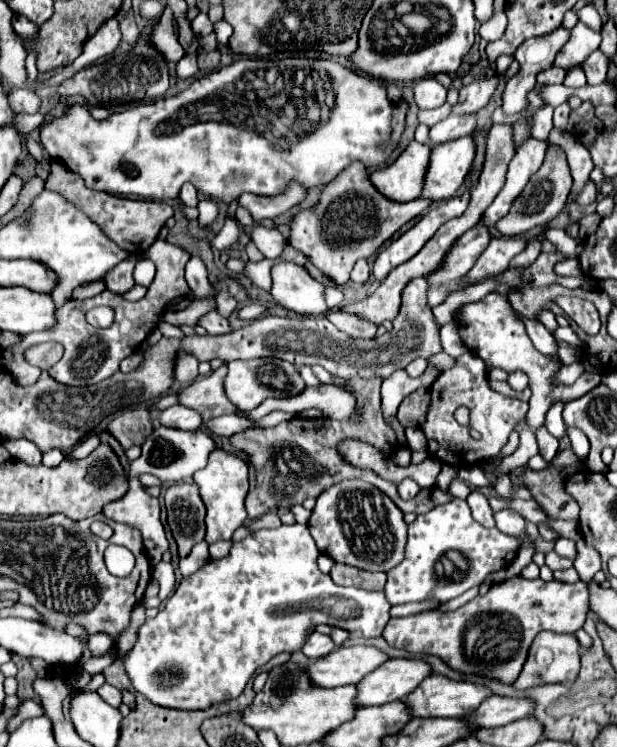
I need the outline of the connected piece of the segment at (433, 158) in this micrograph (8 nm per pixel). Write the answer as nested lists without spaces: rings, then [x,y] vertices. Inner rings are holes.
[[[471,136],[435,146],[429,156],[421,198],[431,202],[443,202],[451,198],[463,184],[473,156],[475,144]]]

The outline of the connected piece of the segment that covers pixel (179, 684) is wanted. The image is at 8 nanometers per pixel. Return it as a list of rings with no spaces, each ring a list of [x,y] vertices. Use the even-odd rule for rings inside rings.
[[[303,524],[257,530],[241,542],[235,542],[225,558],[209,560],[201,570],[183,578],[173,596],[159,608],[157,616],[141,624],[137,640],[127,654],[117,652],[117,646],[111,646],[107,654],[123,662],[133,690],[153,704],[179,710],[205,710],[221,700],[237,698],[259,666],[281,652],[291,654],[301,650],[307,636],[321,624],[357,632],[365,638],[381,636],[391,608],[385,594],[337,586],[329,574],[317,568],[319,554],[313,536]],[[165,672],[177,672],[177,678],[165,676]]]

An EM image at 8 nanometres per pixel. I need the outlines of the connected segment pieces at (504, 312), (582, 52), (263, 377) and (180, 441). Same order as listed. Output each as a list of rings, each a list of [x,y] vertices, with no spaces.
[[[489,292],[483,300],[479,302],[469,302],[469,304],[463,304],[459,308],[459,314],[457,314],[457,326],[459,326],[459,336],[463,340],[463,344],[473,352],[477,354],[479,358],[485,360],[487,366],[491,368],[501,368],[505,372],[515,372],[515,370],[521,370],[529,376],[529,388],[533,390],[533,396],[529,400],[529,412],[527,412],[527,426],[529,430],[537,430],[543,426],[545,422],[545,414],[547,410],[551,408],[553,402],[561,400],[561,402],[569,402],[569,400],[577,400],[581,398],[583,394],[591,392],[597,384],[601,384],[601,376],[599,374],[591,374],[591,372],[583,372],[583,376],[579,376],[575,380],[575,384],[571,386],[563,386],[563,384],[557,384],[555,376],[557,372],[561,370],[561,360],[553,358],[553,356],[545,356],[541,354],[531,338],[527,336],[527,330],[525,330],[525,322],[513,312],[509,300],[503,296],[503,294],[497,294],[497,292]]]
[[[579,20],[577,26],[571,30],[571,38],[567,40],[567,44],[563,44],[561,52],[557,54],[555,66],[559,68],[579,66],[593,50],[599,48],[599,44],[601,44],[601,34],[593,32]]]
[[[257,358],[257,360],[235,360],[229,362],[229,372],[223,380],[223,388],[227,398],[239,408],[239,410],[253,410],[257,408],[265,398],[285,398],[293,396],[303,390],[303,380],[297,372],[297,368],[291,362],[283,362],[279,358]]]
[[[159,426],[151,432],[151,436],[143,444],[143,452],[137,460],[131,462],[131,476],[139,474],[153,474],[161,482],[181,482],[185,478],[191,478],[197,470],[205,468],[209,452],[215,448],[215,442],[211,436],[203,430],[177,430],[177,428],[165,428]]]

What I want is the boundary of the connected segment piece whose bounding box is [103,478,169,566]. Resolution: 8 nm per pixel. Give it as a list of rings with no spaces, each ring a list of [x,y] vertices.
[[[131,478],[129,490],[121,500],[113,500],[105,504],[103,514],[111,520],[129,524],[137,528],[143,540],[151,540],[155,548],[147,550],[152,566],[162,560],[163,552],[169,548],[163,524],[159,522],[159,500],[149,496],[137,478]]]

